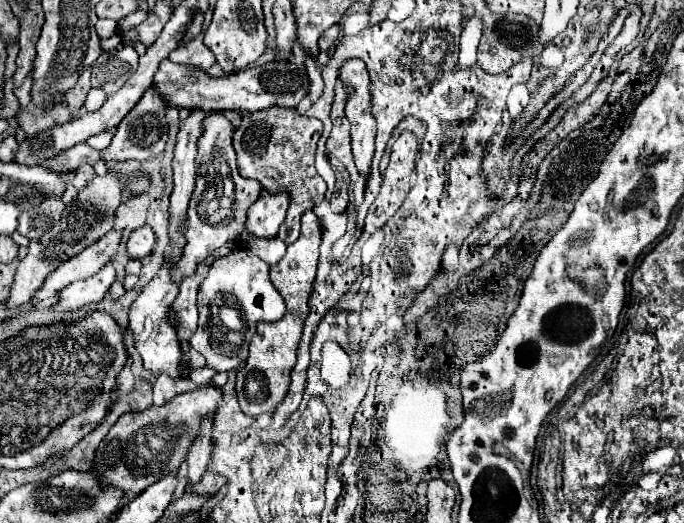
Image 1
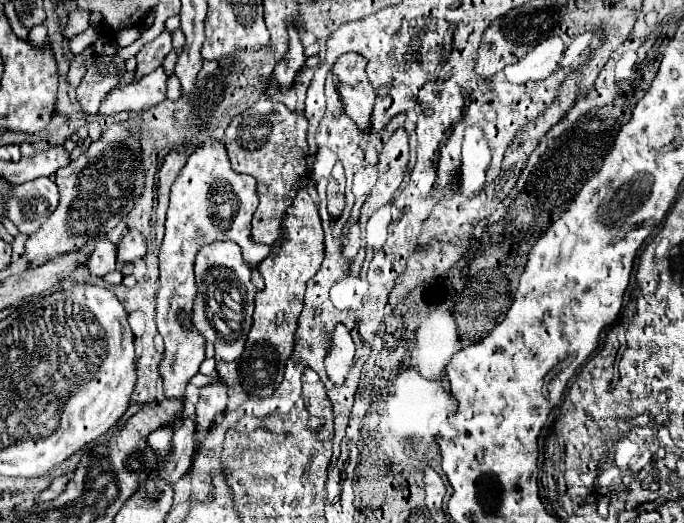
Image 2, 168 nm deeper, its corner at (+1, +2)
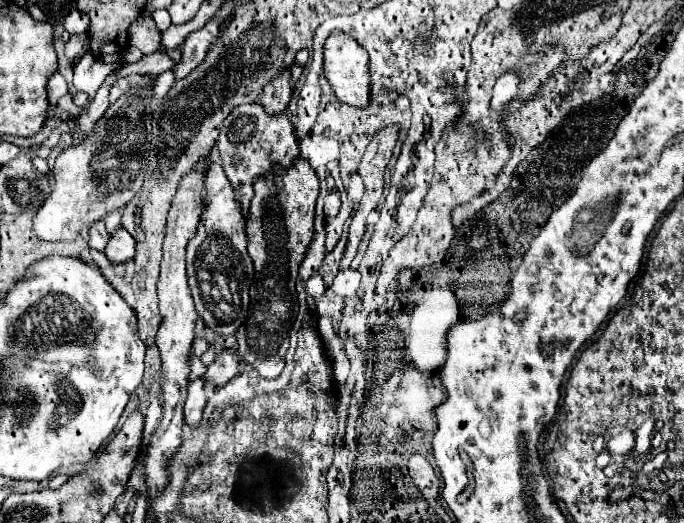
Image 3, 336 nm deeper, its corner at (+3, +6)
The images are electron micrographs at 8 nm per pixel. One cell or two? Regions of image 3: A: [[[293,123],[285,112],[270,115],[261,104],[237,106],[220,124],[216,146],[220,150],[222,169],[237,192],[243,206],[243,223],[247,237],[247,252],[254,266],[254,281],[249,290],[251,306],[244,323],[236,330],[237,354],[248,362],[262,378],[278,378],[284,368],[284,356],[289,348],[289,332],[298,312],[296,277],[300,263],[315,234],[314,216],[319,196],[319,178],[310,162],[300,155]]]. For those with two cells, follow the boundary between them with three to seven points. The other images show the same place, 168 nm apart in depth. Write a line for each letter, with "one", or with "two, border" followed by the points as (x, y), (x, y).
A: two, border (299, 155), (287, 166), (273, 163), (253, 180), (252, 197), (244, 216)

